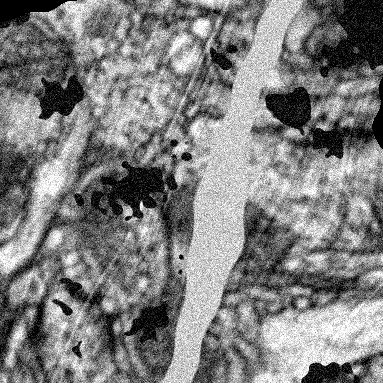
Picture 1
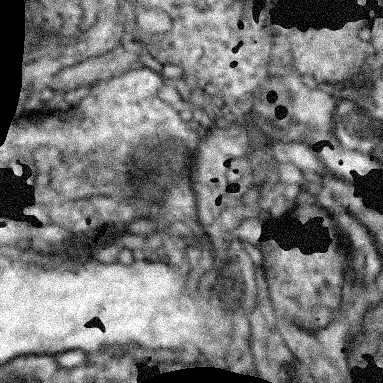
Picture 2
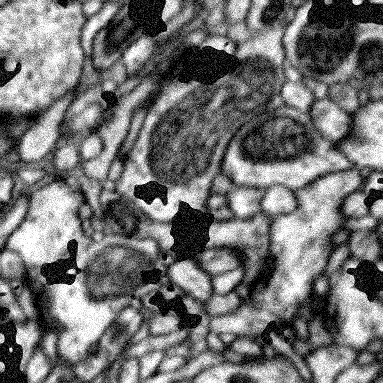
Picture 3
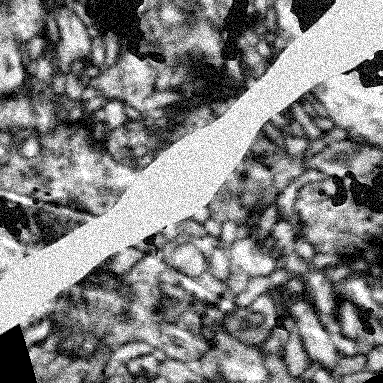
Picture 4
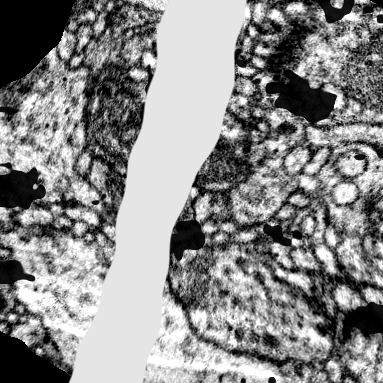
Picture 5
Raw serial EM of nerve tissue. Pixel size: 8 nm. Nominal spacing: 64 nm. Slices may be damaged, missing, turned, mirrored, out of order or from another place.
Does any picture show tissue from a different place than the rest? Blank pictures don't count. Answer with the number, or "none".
3

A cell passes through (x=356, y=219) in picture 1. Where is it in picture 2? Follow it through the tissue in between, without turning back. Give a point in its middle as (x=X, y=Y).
(x=46, y=160)

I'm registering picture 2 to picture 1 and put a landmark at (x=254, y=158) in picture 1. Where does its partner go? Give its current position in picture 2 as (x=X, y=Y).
(x=115, y=103)

